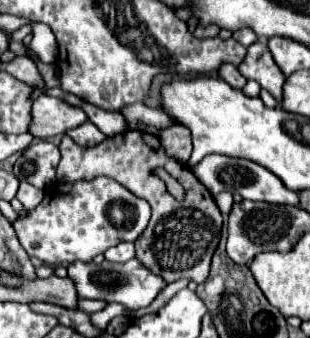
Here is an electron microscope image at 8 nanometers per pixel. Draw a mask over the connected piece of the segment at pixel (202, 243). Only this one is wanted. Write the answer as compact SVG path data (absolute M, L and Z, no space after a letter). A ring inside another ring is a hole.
M127 130L123 134L109 136L101 144L91 148L83 148L75 144L69 136L63 136L59 150L61 162L57 168L57 180L91 180L97 176L107 176L151 204L151 220L145 232L135 240L135 258L141 260L145 268L157 272L157 276L161 276L165 282L175 282L179 278L187 278L195 284L205 282L209 274L211 256L221 238L221 212L211 192L197 180L197 176L193 176L189 166L165 152L155 134ZM159 166L165 168L183 186L183 200L173 198L167 192L165 182L151 174L151 170Z

